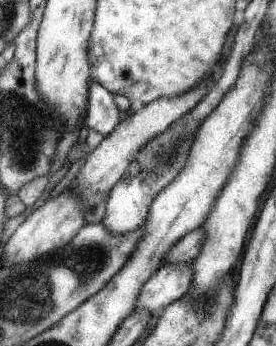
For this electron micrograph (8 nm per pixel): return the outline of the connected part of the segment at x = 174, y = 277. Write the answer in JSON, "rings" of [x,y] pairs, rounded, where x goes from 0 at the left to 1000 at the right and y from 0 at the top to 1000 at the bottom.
{"rings":[[[688,763],[594,766],[536,812],[522,812],[522,821],[507,824],[478,902],[500,899],[500,893],[522,893],[536,905],[587,896],[623,870],[667,855],[674,835],[688,829],[688,812],[696,812]]]}

